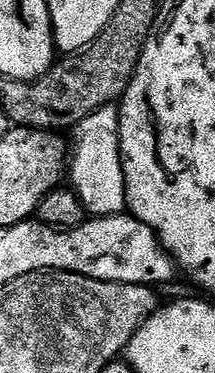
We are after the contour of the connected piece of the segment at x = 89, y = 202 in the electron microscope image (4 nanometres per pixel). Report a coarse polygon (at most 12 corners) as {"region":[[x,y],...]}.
{"region":[[121,114],[75,129],[67,176],[86,213],[126,211]]}

